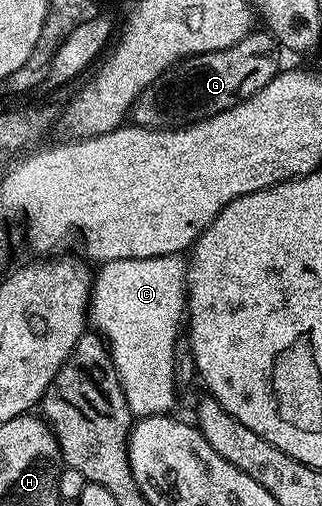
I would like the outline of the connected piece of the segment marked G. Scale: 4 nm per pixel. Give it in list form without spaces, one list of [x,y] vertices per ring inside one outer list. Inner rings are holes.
[[[254,30],[243,37],[243,41],[227,49],[193,55],[172,71],[160,75],[133,102],[132,122],[139,127],[184,127],[186,123],[198,123],[200,119],[223,113],[239,105],[239,101],[247,101],[247,97],[259,93],[259,89],[275,78],[279,70],[278,44],[272,35],[260,30]]]

